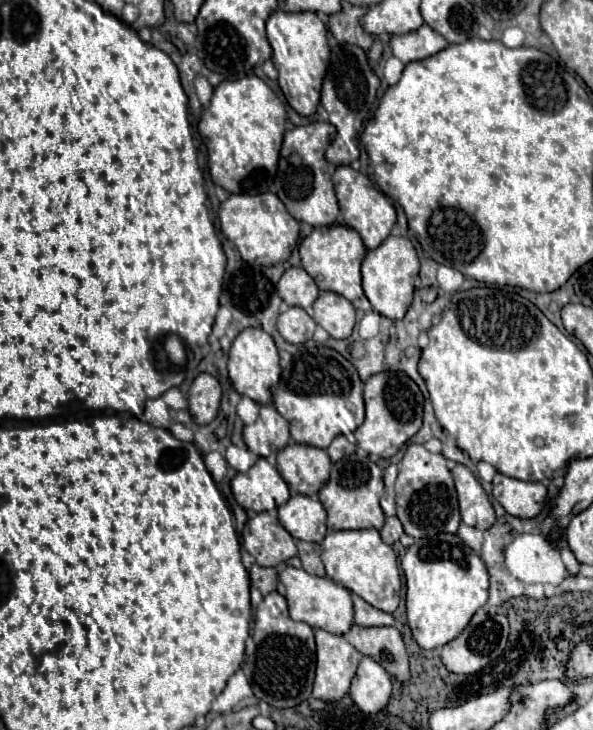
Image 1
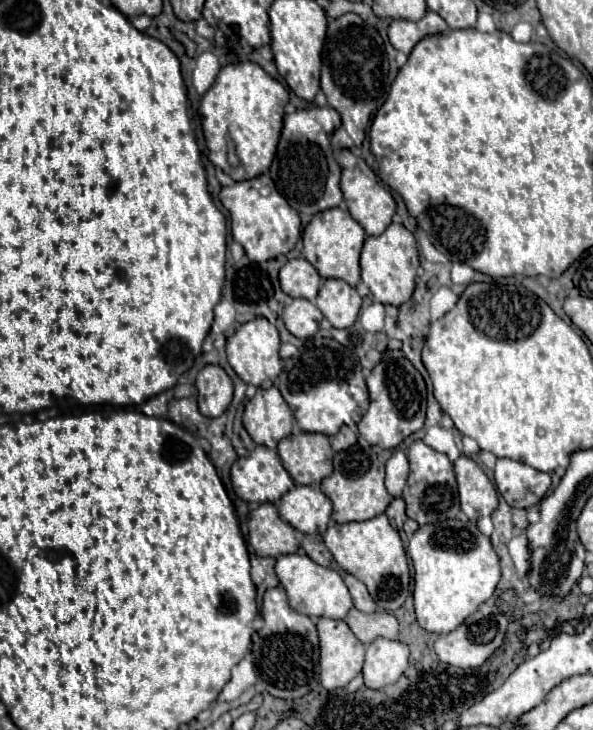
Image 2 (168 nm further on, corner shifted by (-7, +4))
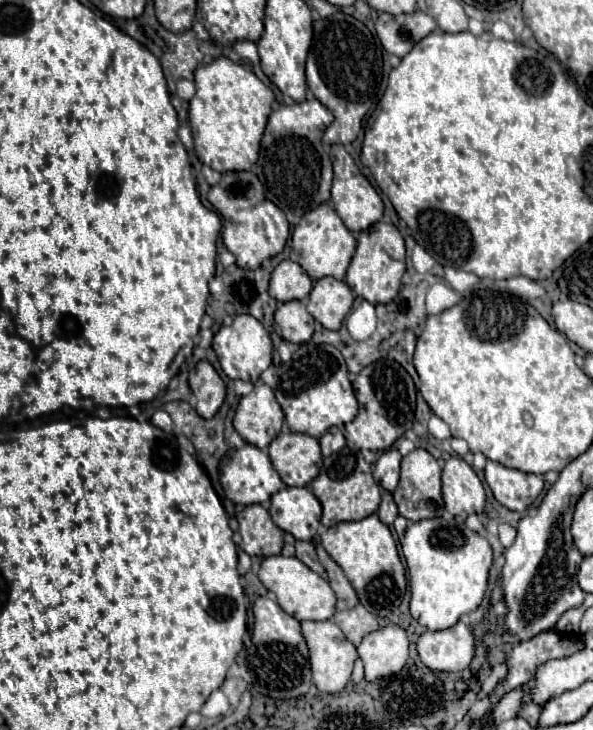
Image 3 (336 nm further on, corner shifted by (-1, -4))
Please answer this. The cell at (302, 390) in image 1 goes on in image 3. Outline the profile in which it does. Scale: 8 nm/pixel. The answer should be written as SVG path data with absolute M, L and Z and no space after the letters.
M301 344L293 352L289 370L277 380L273 390L285 412L285 422L293 432L319 438L331 426L340 426L343 430L345 423L351 422L357 414L357 398L349 382L347 364L341 352L329 344Z

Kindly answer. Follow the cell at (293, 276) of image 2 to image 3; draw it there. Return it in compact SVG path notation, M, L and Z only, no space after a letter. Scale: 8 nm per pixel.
M291 260L279 262L269 282L269 294L279 302L303 300L309 296L311 288L313 288L313 280L297 262Z

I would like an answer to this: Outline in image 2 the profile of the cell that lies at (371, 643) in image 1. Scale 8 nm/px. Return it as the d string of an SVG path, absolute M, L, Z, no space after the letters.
M353 608L345 622L363 644L371 644L375 638L387 638L387 640L399 638L399 622L395 620L395 616L387 612L365 614Z

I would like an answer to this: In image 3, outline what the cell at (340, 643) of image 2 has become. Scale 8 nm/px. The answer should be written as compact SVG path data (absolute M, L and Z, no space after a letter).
M303 620L301 632L303 632L307 646L309 646L309 662L311 662L311 670L313 670L313 684L321 692L329 692L329 694L341 692L347 686L351 672L353 672L353 662L357 658L355 646L343 636L341 628L331 620L325 620L325 622Z

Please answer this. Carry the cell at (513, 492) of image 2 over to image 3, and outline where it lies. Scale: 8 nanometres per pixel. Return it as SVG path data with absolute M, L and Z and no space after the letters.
M487 460L485 482L493 490L497 502L509 510L523 512L543 492L543 478L537 474L525 474L521 470L505 468L499 462Z

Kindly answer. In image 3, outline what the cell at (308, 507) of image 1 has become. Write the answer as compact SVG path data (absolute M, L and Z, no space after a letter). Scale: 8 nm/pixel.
M285 486L271 498L271 518L273 522L291 532L297 540L313 540L321 522L321 504L315 494L301 486Z

